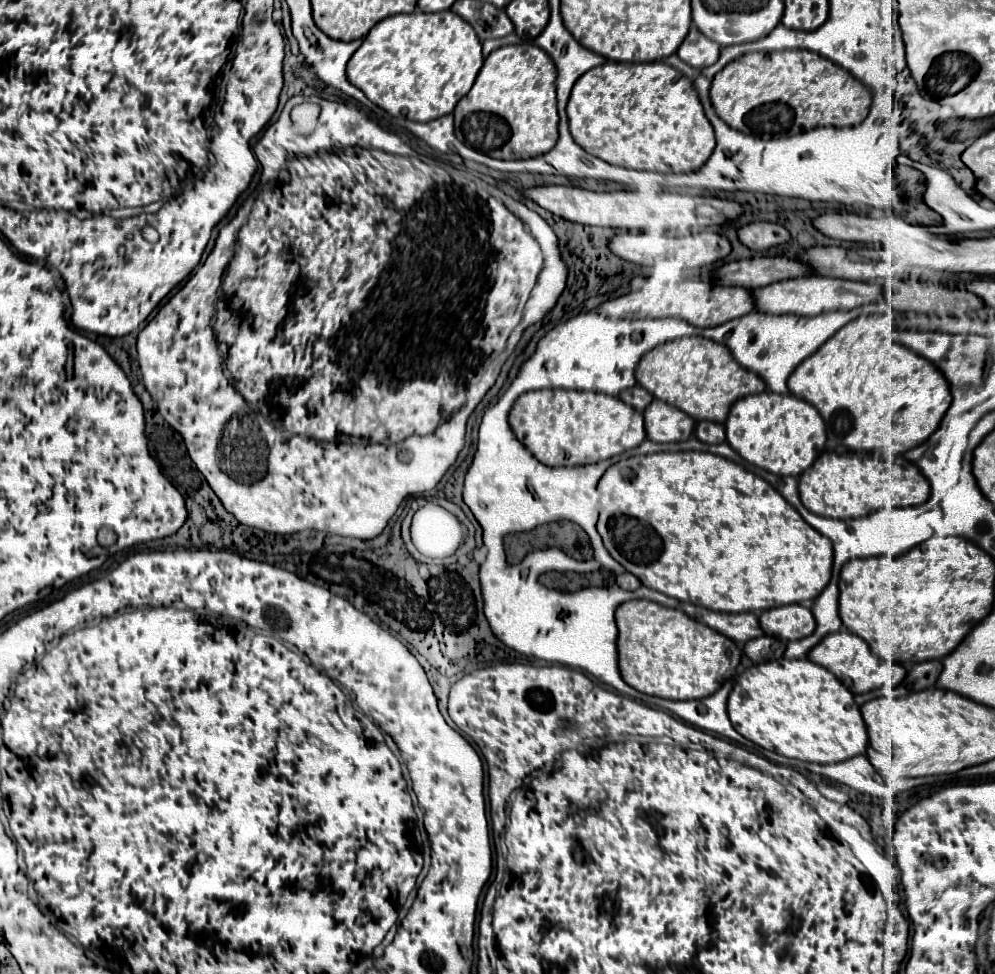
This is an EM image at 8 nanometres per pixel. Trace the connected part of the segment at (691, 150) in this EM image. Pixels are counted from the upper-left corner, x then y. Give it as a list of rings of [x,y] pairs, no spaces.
[[[605,62],[599,68],[591,68],[583,80],[575,82],[567,102],[567,116],[571,136],[585,152],[623,168],[653,172],[693,172],[707,162],[715,148],[713,126],[703,114],[703,106],[693,88],[693,82],[663,62]]]

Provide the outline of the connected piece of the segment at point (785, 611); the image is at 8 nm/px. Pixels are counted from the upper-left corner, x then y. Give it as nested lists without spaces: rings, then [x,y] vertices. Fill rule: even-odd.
[[[801,604],[769,608],[761,614],[759,624],[767,636],[775,636],[787,642],[805,638],[815,630],[815,618],[811,610]]]

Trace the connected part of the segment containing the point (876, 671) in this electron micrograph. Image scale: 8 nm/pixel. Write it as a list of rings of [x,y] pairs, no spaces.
[[[839,630],[833,634],[827,634],[809,654],[807,658],[823,668],[827,668],[831,674],[835,674],[853,694],[863,694],[875,688],[881,688],[885,684],[885,680],[889,680],[893,676],[895,666],[887,664],[885,660],[879,660],[867,646],[867,642],[863,642],[859,636],[851,634],[849,630]]]

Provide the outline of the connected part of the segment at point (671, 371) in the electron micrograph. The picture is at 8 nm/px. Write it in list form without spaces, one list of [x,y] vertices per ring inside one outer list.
[[[703,336],[669,340],[667,344],[653,348],[643,356],[635,370],[635,378],[637,384],[649,390],[657,400],[687,412],[693,420],[711,420],[719,424],[727,420],[729,408],[735,400],[767,390],[765,382],[757,374],[739,366],[723,344],[711,342]]]

